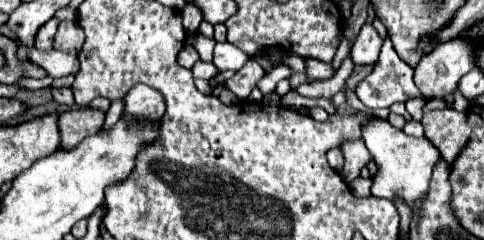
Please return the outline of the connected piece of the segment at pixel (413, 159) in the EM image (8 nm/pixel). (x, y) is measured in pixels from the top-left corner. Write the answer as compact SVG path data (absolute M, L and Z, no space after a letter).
M368 117L362 123L362 139L372 155L372 161L378 167L376 175L372 177L372 195L384 197L390 201L402 199L412 211L416 209L416 213L420 215L420 209L416 207L416 203L422 201L428 193L432 167L440 159L438 149L428 139L410 137L380 117Z

